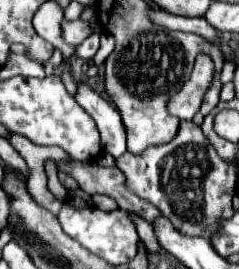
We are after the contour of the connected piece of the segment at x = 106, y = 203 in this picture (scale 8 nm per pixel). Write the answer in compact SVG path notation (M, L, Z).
M95 194L95 196L93 196L93 206L99 208L99 210L105 210L105 212L111 212L111 210L117 208L117 202L115 202L111 196Z

